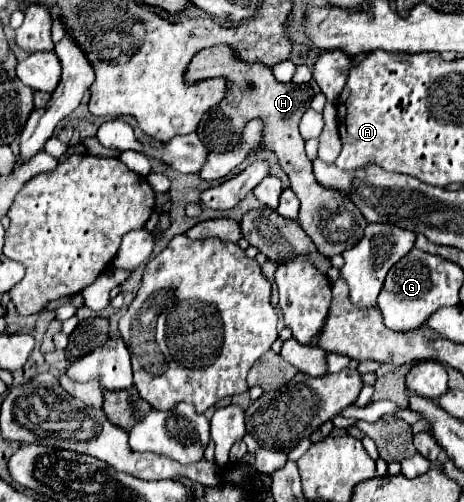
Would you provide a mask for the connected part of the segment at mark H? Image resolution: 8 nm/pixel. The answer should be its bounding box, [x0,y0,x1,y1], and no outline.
[186,45,366,257]

